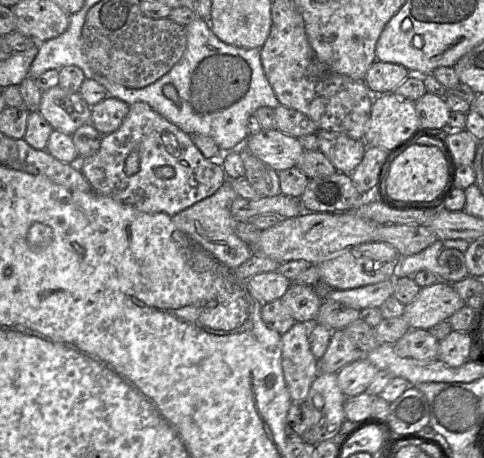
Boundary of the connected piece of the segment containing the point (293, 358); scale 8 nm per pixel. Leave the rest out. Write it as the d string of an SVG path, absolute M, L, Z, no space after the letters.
M296 322L282 334L282 369L292 402L304 402L318 376L318 360L309 343L310 326Z

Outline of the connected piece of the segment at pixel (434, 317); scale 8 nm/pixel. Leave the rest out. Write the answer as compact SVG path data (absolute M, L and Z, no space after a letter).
M437 281L422 287L415 299L405 305L401 317L411 329L429 330L442 321L447 321L465 305L451 283Z

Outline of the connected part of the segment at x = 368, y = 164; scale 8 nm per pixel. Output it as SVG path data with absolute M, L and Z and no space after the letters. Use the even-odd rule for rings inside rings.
M367 147L360 164L350 174L356 189L364 196L375 192L381 164L386 150L379 147Z

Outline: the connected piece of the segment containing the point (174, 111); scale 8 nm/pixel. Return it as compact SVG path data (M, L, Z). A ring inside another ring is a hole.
M197 17L186 26L187 46L184 55L172 69L156 82L140 89L126 88L96 74L96 80L104 86L108 95L131 105L144 102L168 121L178 126L187 134L202 134L214 140L222 153L230 152L249 136L248 118L260 107L275 109L279 101L275 96L261 63L260 49L241 48L222 42L211 30L210 23ZM166 85L172 85L177 91L177 101L163 94Z

